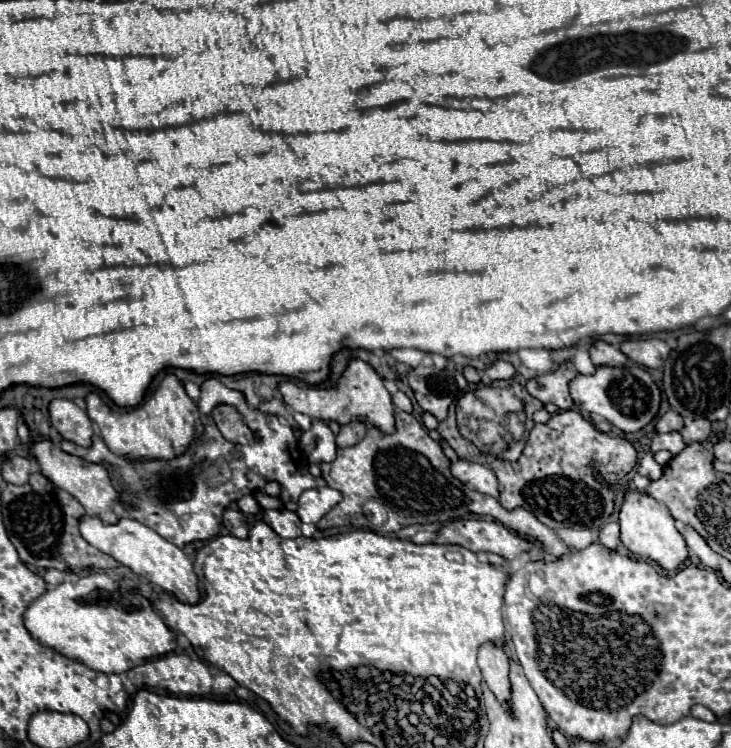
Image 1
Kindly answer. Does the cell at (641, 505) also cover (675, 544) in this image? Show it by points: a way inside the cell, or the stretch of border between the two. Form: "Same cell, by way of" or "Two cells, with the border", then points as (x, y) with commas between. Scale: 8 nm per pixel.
Same cell, by way of (660, 520)

